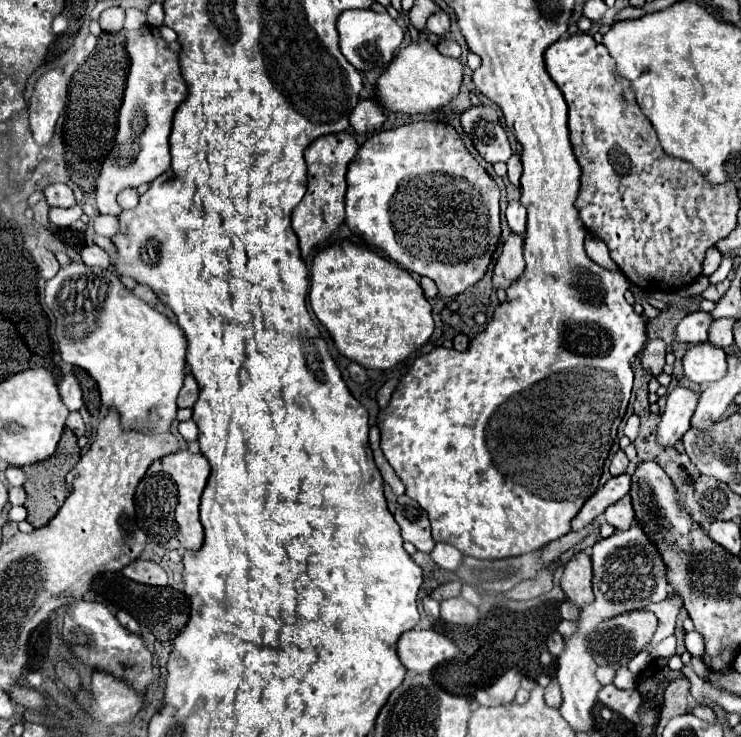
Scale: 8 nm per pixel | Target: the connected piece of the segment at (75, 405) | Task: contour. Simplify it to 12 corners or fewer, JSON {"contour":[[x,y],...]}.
{"contour":[[76,376],[58,382],[60,398],[68,410],[80,410],[82,390]]}

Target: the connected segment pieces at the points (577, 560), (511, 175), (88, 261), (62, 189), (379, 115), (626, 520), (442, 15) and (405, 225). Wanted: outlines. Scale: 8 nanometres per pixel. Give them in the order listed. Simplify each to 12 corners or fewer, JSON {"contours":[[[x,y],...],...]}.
{"contours":[[[578,552],[564,566],[560,586],[582,608],[594,600],[592,560]],[[514,154],[508,164],[508,180],[520,186],[520,156]],[[98,246],[80,252],[86,266],[108,268],[110,256]],[[68,184],[44,188],[48,206],[70,208],[76,204]],[[372,98],[350,114],[356,134],[380,130],[386,114]],[[630,496],[606,508],[604,518],[616,530],[634,522]],[[442,10],[432,14],[426,30],[438,36],[450,30],[450,16]],[[450,124],[378,132],[348,228],[454,298],[500,242],[500,190]]]}

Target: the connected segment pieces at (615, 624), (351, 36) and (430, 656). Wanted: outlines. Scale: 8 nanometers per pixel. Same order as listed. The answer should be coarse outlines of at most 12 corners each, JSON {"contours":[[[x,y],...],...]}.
{"contours":[[[648,610],[614,616],[590,634],[596,664],[626,666],[652,638]],[[346,10],[340,50],[360,72],[384,68],[404,38],[388,12]],[[408,630],[400,662],[430,672],[456,656],[456,644],[436,630]]]}

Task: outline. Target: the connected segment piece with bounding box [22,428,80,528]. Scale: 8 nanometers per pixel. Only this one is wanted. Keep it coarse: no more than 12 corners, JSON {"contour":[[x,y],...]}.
{"contour":[[66,428],[54,456],[24,470],[26,520],[42,528],[70,490],[64,476],[80,460]]}

